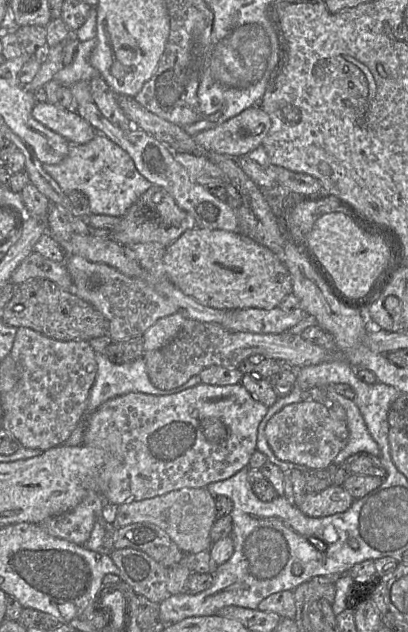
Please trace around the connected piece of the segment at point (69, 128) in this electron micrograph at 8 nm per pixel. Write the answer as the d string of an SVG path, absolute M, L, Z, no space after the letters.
M37 102L32 109L33 117L47 128L63 136L70 144L86 144L97 131L76 111L68 110L56 104Z

